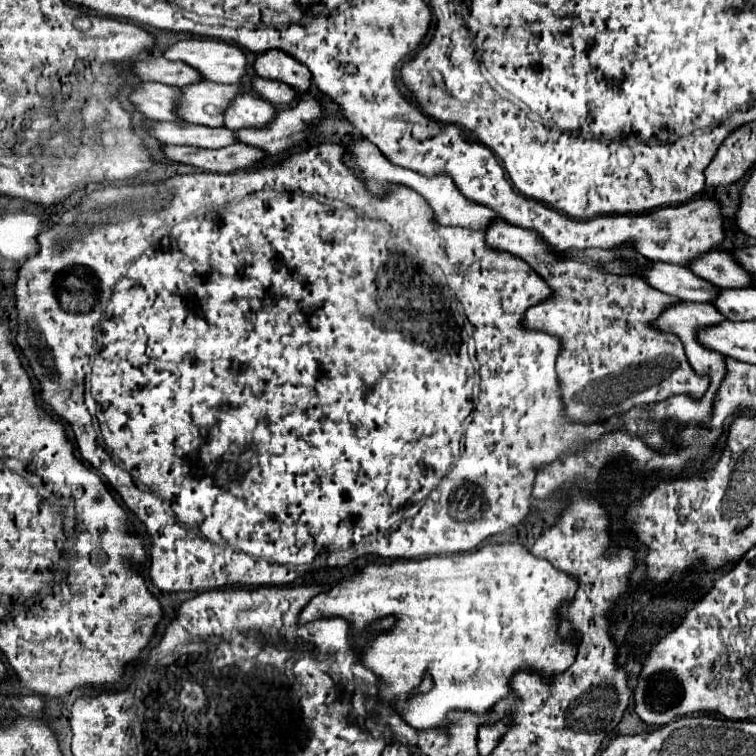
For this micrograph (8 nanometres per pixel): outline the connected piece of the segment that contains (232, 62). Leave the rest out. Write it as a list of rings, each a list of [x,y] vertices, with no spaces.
[[[185,38],[169,46],[163,58],[185,62],[197,70],[201,78],[219,84],[237,84],[245,72],[245,54],[235,44],[221,40]]]

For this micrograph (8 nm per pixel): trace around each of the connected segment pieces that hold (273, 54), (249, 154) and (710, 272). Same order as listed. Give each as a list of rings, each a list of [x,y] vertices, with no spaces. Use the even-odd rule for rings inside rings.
[[[269,50],[269,52],[259,54],[253,64],[253,72],[261,78],[283,82],[299,94],[303,94],[311,84],[309,70],[305,70],[305,66],[293,62],[293,58],[289,58],[281,50]]]
[[[231,144],[217,150],[195,146],[163,146],[163,154],[173,162],[189,164],[207,172],[233,172],[249,168],[265,156],[261,154],[261,150],[253,150],[251,146],[241,144]]]
[[[711,250],[693,258],[687,264],[687,268],[717,288],[723,288],[723,286],[747,288],[749,286],[751,274],[745,274],[741,266],[733,262],[733,256],[723,250]]]

